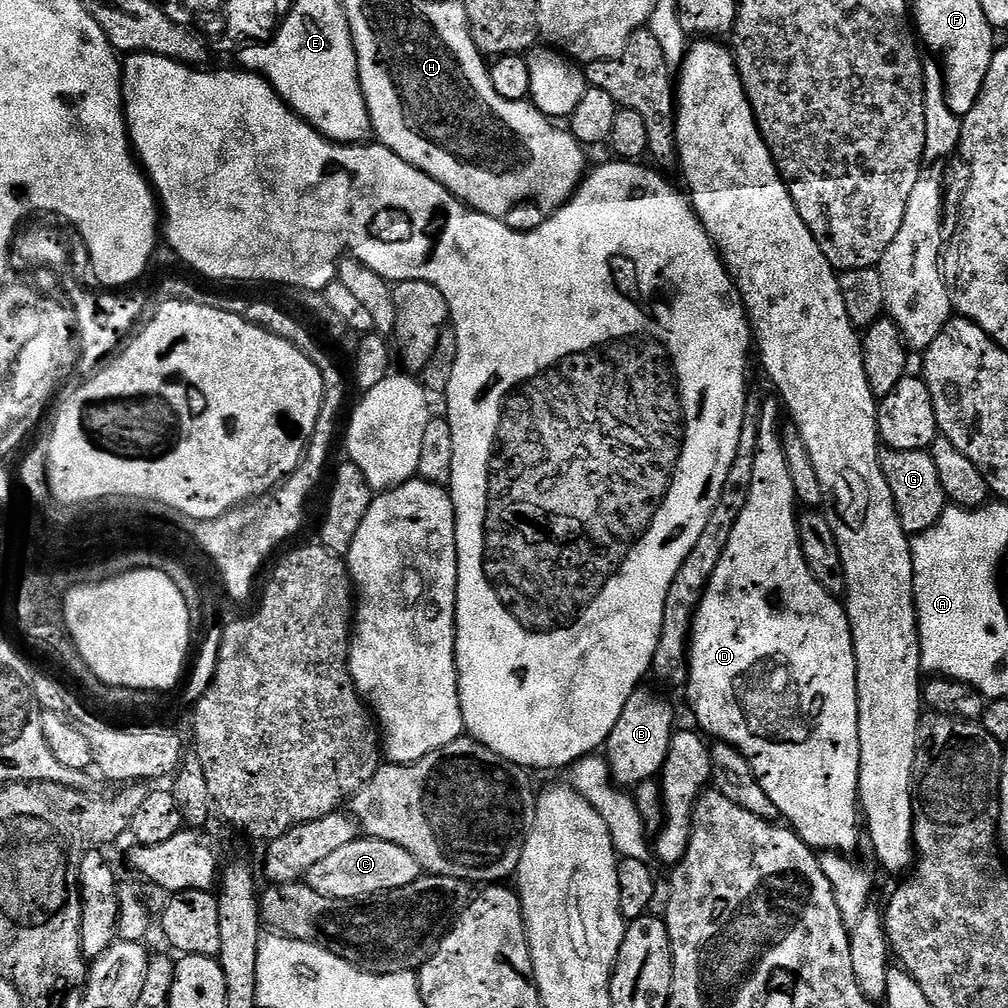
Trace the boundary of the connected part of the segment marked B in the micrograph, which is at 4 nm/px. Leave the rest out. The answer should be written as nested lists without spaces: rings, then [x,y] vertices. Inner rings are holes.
[[[646,688],[636,689],[626,700],[621,717],[608,736],[604,754],[612,779],[617,785],[630,788],[632,784],[657,777],[664,768],[666,754],[669,753],[674,725],[674,712],[671,706],[656,693]]]

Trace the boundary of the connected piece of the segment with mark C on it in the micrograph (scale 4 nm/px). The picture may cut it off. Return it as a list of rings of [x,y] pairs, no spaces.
[[[357,838],[350,842],[350,846],[342,846],[342,850],[329,854],[324,861],[312,867],[306,883],[318,890],[318,894],[332,898],[362,898],[410,886],[410,882],[414,882],[421,874],[420,863],[414,858],[414,854],[410,854],[410,850],[402,850],[402,846],[394,846],[394,842]]]

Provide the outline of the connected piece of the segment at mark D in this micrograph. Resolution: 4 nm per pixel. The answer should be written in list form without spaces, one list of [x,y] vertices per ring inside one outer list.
[[[765,399],[764,413],[760,419],[760,451],[756,454],[754,462],[754,478],[750,486],[750,498],[746,498],[746,507],[742,510],[742,515],[738,518],[738,522],[734,522],[734,531],[730,534],[730,540],[726,544],[726,548],[722,550],[721,560],[717,564],[712,577],[709,578],[708,584],[703,590],[703,596],[700,604],[696,607],[696,613],[691,621],[690,639],[687,643],[687,669],[688,679],[686,690],[688,690],[688,704],[692,707],[692,712],[696,715],[696,720],[699,731],[707,734],[709,737],[715,738],[717,741],[734,746],[739,752],[747,758],[750,766],[756,775],[756,781],[762,786],[762,790],[766,790],[766,794],[770,797],[770,802],[774,802],[774,806],[779,810],[781,817],[790,825],[793,832],[797,836],[801,836],[804,843],[813,850],[827,850],[832,854],[852,854],[856,848],[856,843],[859,842],[860,836],[862,840],[862,813],[858,807],[860,795],[858,794],[858,774],[860,773],[860,739],[858,738],[858,686],[856,685],[856,655],[854,654],[854,642],[852,641],[852,631],[850,630],[850,622],[845,605],[839,599],[826,591],[814,578],[814,574],[810,574],[810,566],[806,562],[806,558],[800,549],[800,526],[798,523],[798,501],[794,494],[794,482],[790,480],[790,466],[786,464],[786,450],[784,449],[784,437],[780,431],[780,412],[782,416],[782,408],[775,399]]]

